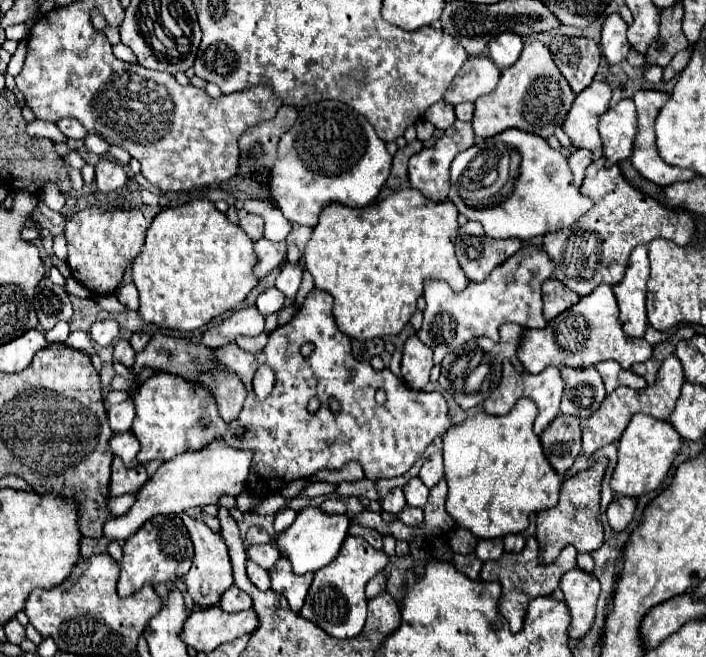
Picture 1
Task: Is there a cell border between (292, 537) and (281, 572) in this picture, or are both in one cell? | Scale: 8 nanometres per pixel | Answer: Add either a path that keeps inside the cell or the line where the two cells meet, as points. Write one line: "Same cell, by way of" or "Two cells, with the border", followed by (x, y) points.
Two cells, with the border (281, 556), (286, 556), (290, 560), (294, 573), (297, 573), (298, 575), (305, 575), (306, 573), (314, 572)

